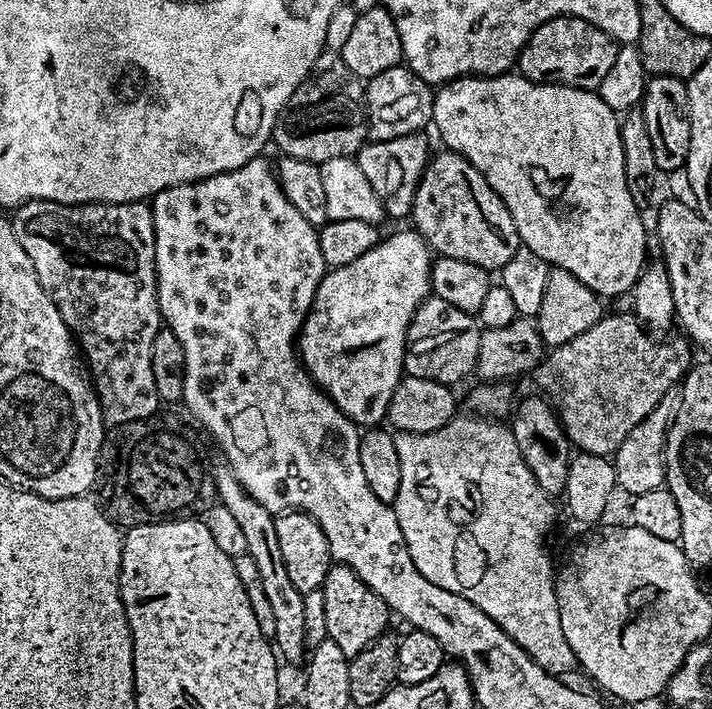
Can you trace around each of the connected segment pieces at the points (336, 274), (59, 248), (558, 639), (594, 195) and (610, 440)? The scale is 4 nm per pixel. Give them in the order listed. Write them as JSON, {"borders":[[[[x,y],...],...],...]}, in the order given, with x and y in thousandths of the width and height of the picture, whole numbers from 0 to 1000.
{"borders":[[[[574,324],[574,327],[556,327],[552,333],[541,331],[524,350],[514,353],[514,358],[508,358],[508,364],[497,364],[497,370],[486,370],[486,375],[475,375],[473,378],[456,382],[452,398],[441,415],[441,426],[430,443],[427,458],[421,461],[419,475],[421,512],[435,526],[440,539],[448,542],[451,550],[471,567],[475,578],[480,578],[501,601],[528,601],[544,588],[548,561],[553,556],[553,550],[559,544],[562,535],[565,535],[565,526],[567,525],[567,484],[570,482],[573,461],[587,437],[587,432],[604,415],[608,365],[610,355],[607,350],[603,348],[600,340],[586,326]]],[[[44,282],[21,295],[15,300],[14,309],[25,341],[31,341],[31,353],[37,353],[37,358],[42,358],[42,370],[48,370],[53,398],[59,398],[59,403],[76,426],[81,443],[87,443],[93,460],[101,467],[111,495],[121,509],[129,544],[140,564],[140,577],[146,585],[147,599],[162,601],[221,585],[223,575],[219,574],[226,574],[228,566],[222,556],[222,544],[216,544],[216,515],[212,509],[212,495],[216,489],[216,471],[222,471],[228,453],[225,433],[222,432],[219,365],[216,364],[216,307],[213,306],[212,292],[194,282],[185,282],[180,288],[143,288],[139,285],[132,288],[83,288],[74,282]]],[[[646,584],[626,601],[608,609],[556,609],[555,618],[559,629],[559,653],[565,657],[565,680],[559,680],[559,697],[553,715],[559,742],[565,742],[570,770],[576,776],[576,787],[593,810],[593,815],[610,821],[610,827],[621,827],[621,832],[632,832],[632,838],[643,838],[666,849],[666,855],[671,855],[677,866],[694,872],[694,877],[699,877],[699,883],[711,889],[711,894],[716,894],[716,900],[722,900],[722,906],[728,906],[728,911],[733,911],[733,917],[739,917],[739,922],[744,922],[747,931],[756,934],[756,939],[761,939],[761,945],[767,945],[774,953],[791,955],[792,948],[801,946],[802,942],[808,944],[809,925],[801,908],[795,906],[795,900],[791,898],[784,843],[779,841],[778,798],[775,801],[775,790],[764,774],[764,755],[775,745],[775,726],[781,722],[775,711],[779,709],[777,701],[771,700],[767,691],[761,691],[761,685],[756,685],[750,669],[744,669],[744,657],[739,657],[728,635],[728,623],[722,623],[718,602],[712,597],[698,595],[691,590],[676,590],[667,584]]],[[[729,104],[706,107],[646,107],[629,118],[619,118],[611,126],[607,137],[607,175],[618,190],[618,197],[631,214],[640,214],[663,230],[680,248],[695,274],[709,286],[722,319],[730,331],[735,348],[750,353],[756,364],[761,364],[771,375],[789,381],[801,381],[812,398],[823,398],[829,409],[838,412],[844,420],[864,420],[886,413],[893,394],[904,381],[910,355],[910,333],[904,329],[904,310],[900,295],[895,293],[890,279],[885,279],[885,268],[879,268],[879,245],[874,234],[874,195],[871,193],[871,169],[867,159],[846,144],[836,128],[823,124],[796,124],[788,118],[751,118],[747,113]]],[[[861,439],[858,443],[847,446],[834,460],[829,460],[829,465],[812,471],[812,477],[801,477],[801,482],[774,492],[768,498],[767,519],[770,513],[770,525],[781,535],[781,547],[787,551],[787,570],[784,568],[787,597],[792,599],[792,611],[798,615],[798,623],[805,633],[813,635],[816,639],[827,638],[836,643],[864,645],[868,629],[874,629],[874,623],[879,623],[879,612],[885,612],[885,606],[890,606],[890,601],[896,601],[896,595],[902,595],[902,590],[907,590],[907,584],[913,584],[913,578],[919,578],[919,573],[924,573],[924,567],[930,567],[930,561],[940,557],[959,537],[973,512],[972,496],[975,498],[975,491],[959,472],[942,474],[937,475],[937,478],[940,477],[937,485],[933,477],[923,477],[912,468],[888,440]]]]}

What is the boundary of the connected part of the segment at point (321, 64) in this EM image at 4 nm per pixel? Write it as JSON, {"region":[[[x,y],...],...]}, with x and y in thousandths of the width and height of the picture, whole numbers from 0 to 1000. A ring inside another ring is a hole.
{"region":[[[454,72],[433,100],[433,109],[407,133],[382,179],[382,197],[400,220],[424,223],[437,231],[456,231],[463,223],[499,221],[517,197],[517,162],[511,158],[511,118],[480,87],[476,73]]]}

